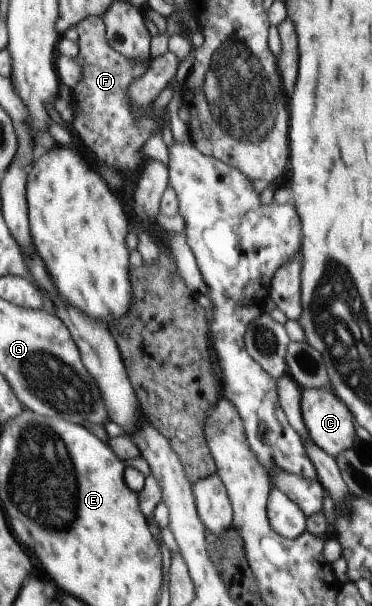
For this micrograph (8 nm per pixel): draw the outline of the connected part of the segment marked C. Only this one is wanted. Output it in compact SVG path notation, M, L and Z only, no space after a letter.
M317 388L301 389L301 409L304 425L306 425L310 439L324 449L328 455L336 458L342 451L350 449L356 439L355 418L344 403L331 390Z

